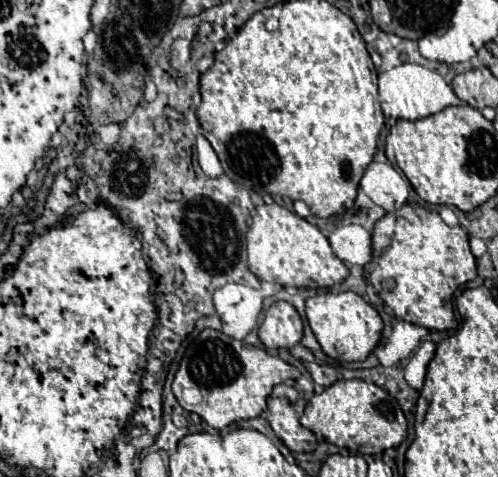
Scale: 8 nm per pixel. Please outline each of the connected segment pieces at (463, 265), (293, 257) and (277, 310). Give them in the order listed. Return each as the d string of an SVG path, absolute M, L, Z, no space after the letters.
M402 206L394 214L386 214L374 224L372 230L372 260L364 266L366 280L374 286L386 306L392 308L398 320L424 326L428 330L452 330L456 328L452 296L454 292L476 278L476 258L468 246L468 234L462 226L448 226L438 212L426 208Z
M262 204L256 206L256 212L252 216L252 226L248 228L248 268L258 280L274 282L280 286L298 286L298 288L330 288L334 284L340 284L348 276L348 268L338 256L334 256L328 238L312 224L308 224L304 218L296 216L294 212L278 206L278 204Z
M274 302L258 328L258 338L266 348L292 348L302 338L302 320L288 302Z

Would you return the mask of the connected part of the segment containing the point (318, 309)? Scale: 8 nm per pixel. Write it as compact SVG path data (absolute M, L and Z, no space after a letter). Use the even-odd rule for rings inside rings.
M326 292L306 300L308 324L322 346L324 354L340 362L362 362L376 348L382 334L382 320L378 312L356 292Z

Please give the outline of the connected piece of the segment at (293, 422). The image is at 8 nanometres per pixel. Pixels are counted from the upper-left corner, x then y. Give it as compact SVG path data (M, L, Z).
M278 384L268 396L268 422L276 436L292 452L312 452L316 448L314 434L300 424L296 402L300 392L292 386Z

